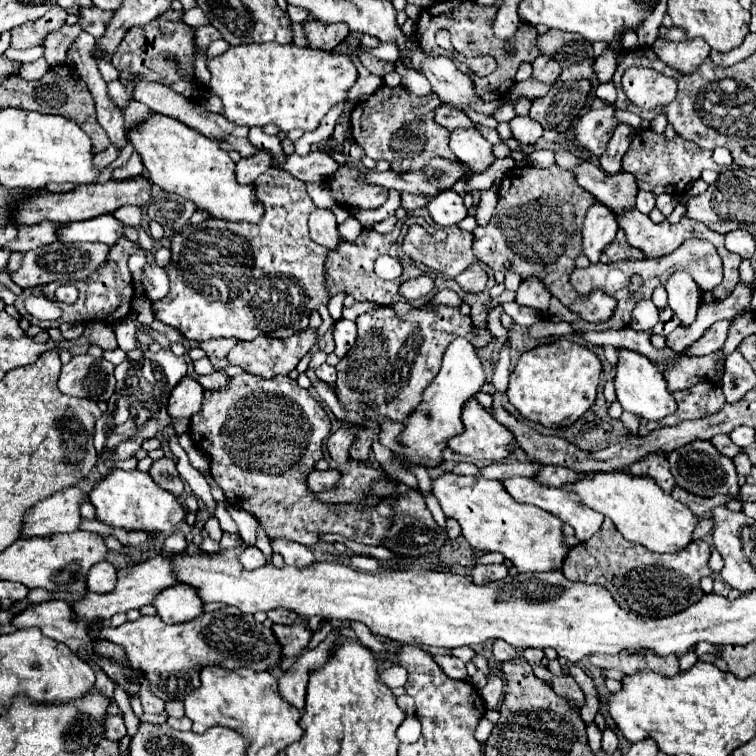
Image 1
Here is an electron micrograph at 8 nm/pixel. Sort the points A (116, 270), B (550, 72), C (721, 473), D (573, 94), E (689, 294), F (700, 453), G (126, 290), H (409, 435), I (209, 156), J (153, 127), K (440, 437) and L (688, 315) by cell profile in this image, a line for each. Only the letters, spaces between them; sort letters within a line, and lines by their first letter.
A G
B
C F
D
E L
H K
I J

